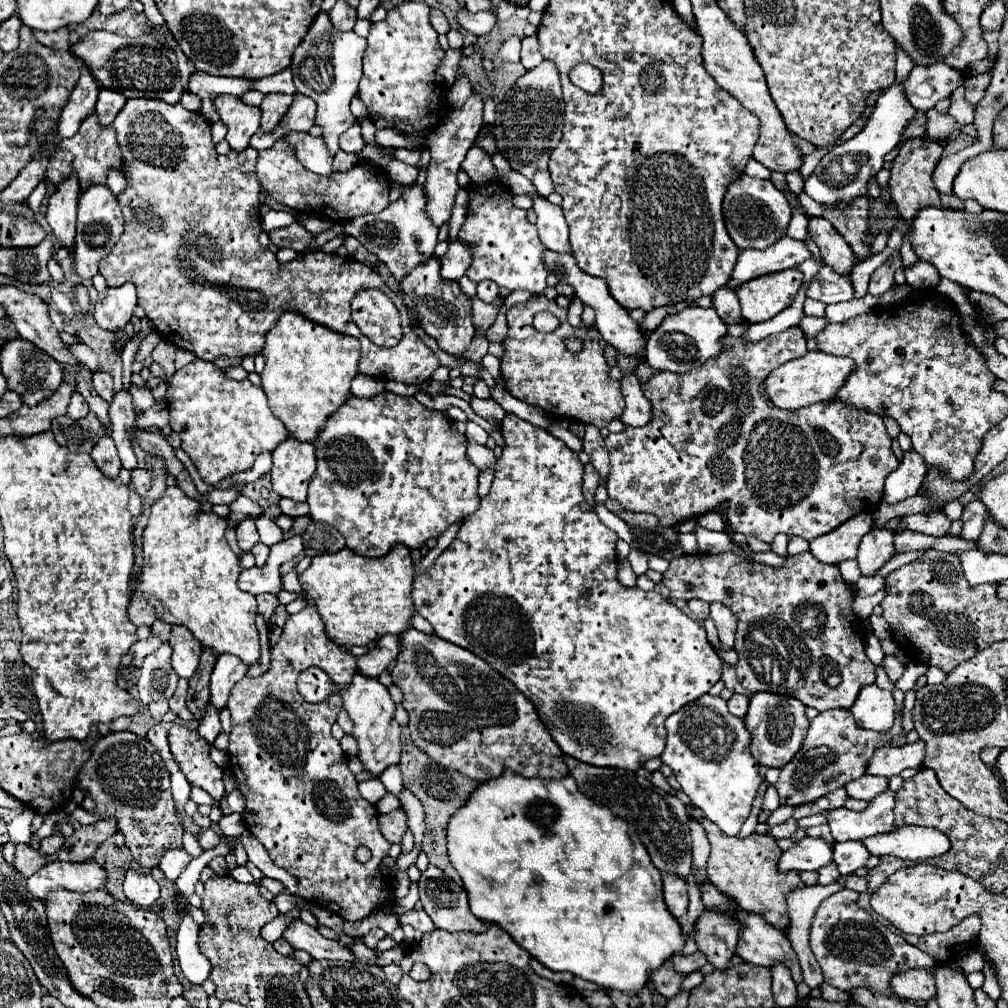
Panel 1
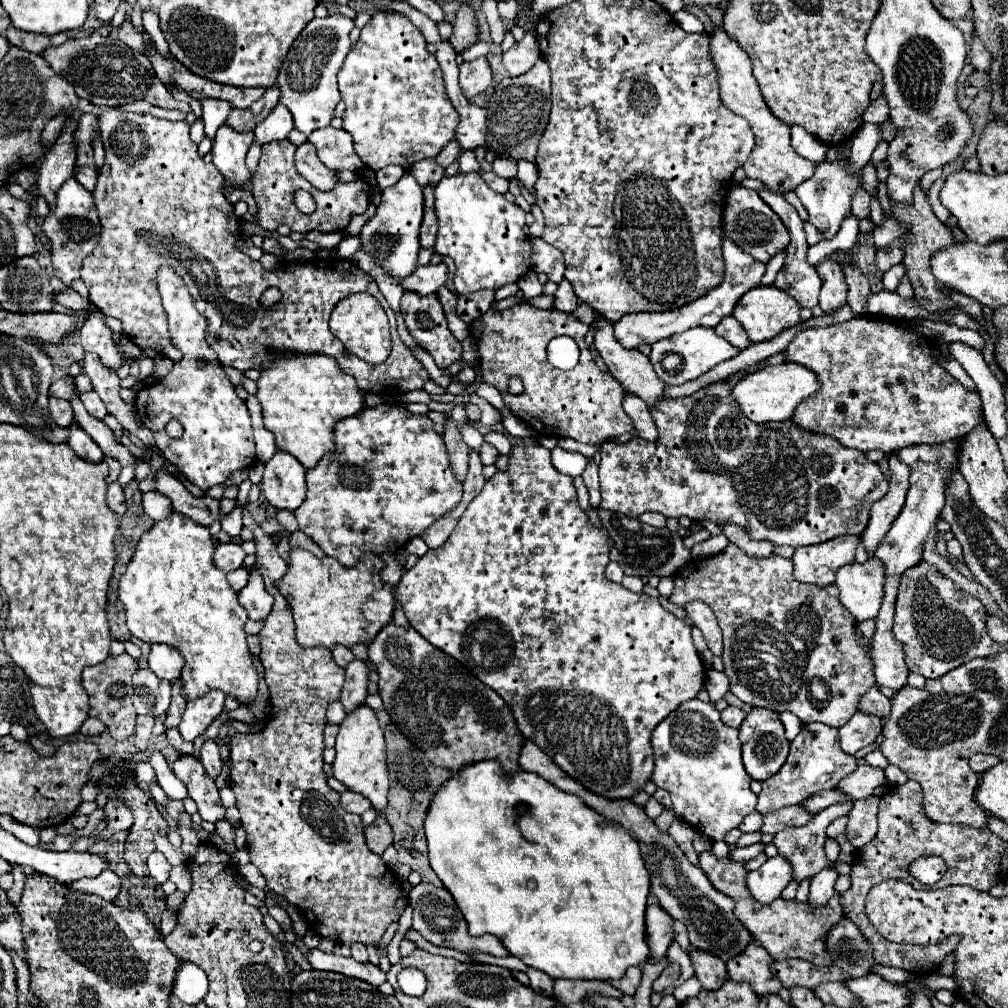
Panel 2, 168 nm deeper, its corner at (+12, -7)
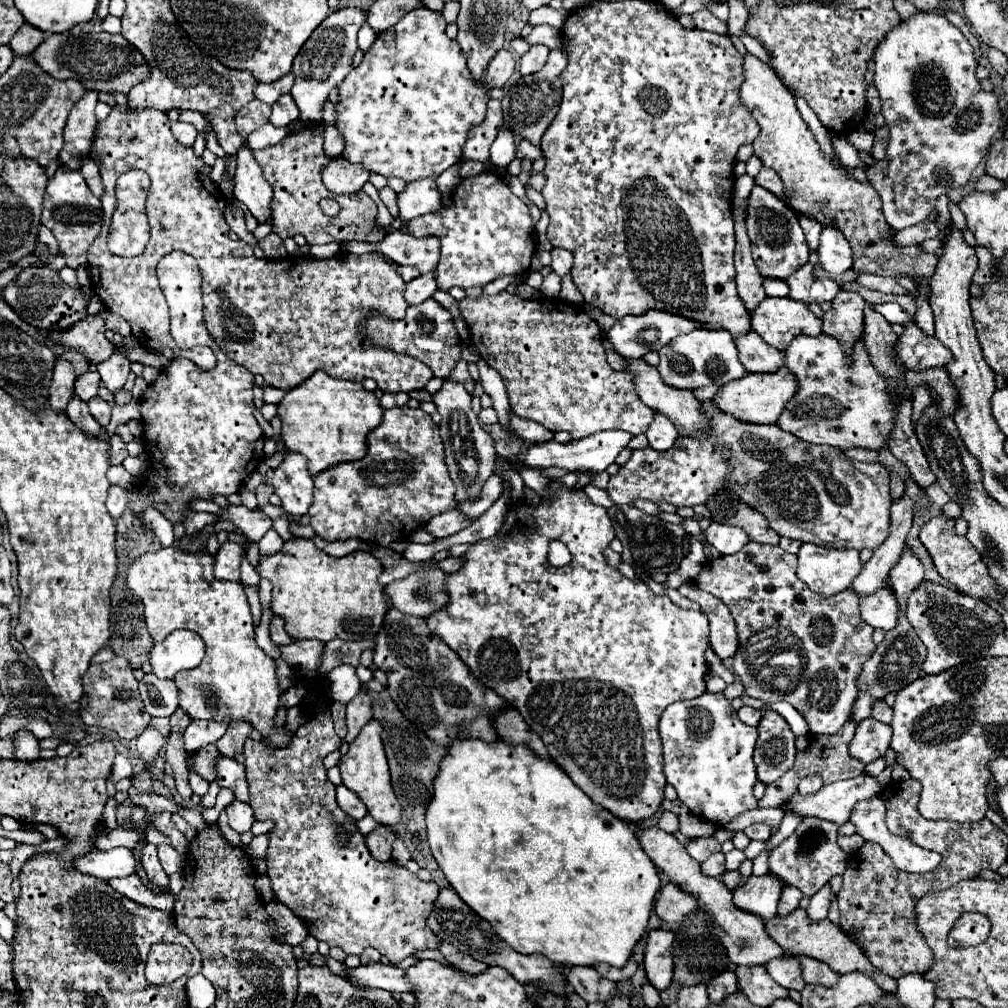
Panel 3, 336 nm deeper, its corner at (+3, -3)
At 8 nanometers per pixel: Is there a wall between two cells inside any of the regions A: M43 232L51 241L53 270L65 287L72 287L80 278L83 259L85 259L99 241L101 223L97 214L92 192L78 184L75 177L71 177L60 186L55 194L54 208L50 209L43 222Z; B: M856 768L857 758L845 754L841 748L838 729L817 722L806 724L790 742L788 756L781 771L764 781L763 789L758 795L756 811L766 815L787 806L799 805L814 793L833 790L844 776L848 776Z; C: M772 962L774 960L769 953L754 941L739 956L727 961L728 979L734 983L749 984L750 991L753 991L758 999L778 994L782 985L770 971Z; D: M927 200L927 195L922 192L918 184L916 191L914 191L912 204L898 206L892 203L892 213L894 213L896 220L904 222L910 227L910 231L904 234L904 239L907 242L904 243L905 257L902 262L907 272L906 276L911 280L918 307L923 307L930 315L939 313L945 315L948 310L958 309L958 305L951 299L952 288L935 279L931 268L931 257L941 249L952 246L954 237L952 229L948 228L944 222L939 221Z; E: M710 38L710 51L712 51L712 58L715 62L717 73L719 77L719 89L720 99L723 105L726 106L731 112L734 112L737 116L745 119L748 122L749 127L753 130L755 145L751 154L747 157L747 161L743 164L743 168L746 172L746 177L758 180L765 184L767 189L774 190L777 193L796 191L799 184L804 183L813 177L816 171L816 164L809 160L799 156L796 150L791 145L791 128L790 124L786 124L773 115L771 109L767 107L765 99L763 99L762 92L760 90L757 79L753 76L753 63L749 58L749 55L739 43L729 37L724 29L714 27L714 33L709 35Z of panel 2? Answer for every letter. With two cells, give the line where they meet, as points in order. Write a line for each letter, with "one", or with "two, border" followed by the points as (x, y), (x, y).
A: one
B: one
C: one
D: one
E: one

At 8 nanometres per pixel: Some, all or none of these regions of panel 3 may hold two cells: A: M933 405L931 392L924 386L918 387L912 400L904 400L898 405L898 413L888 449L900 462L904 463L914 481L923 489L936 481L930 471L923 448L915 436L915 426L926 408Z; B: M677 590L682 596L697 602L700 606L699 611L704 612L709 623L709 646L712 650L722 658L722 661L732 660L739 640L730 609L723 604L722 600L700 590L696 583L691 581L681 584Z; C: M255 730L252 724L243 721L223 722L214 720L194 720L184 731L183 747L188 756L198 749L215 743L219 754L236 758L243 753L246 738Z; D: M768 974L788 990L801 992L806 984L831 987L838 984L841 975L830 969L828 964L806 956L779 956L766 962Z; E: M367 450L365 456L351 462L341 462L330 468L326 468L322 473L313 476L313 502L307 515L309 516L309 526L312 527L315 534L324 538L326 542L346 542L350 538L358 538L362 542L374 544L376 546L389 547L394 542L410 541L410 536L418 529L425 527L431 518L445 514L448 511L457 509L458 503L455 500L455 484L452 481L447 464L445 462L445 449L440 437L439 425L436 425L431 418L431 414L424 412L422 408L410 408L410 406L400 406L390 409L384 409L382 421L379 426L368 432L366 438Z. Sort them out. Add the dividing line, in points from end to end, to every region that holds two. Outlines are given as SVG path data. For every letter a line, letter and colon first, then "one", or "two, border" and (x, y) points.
A: two, border (911, 400), (910, 423), (914, 427)
B: one
C: two, border (228, 722), (225, 731), (215, 743)
D: two, border (799, 957), (801, 976), (807, 983)
E: one

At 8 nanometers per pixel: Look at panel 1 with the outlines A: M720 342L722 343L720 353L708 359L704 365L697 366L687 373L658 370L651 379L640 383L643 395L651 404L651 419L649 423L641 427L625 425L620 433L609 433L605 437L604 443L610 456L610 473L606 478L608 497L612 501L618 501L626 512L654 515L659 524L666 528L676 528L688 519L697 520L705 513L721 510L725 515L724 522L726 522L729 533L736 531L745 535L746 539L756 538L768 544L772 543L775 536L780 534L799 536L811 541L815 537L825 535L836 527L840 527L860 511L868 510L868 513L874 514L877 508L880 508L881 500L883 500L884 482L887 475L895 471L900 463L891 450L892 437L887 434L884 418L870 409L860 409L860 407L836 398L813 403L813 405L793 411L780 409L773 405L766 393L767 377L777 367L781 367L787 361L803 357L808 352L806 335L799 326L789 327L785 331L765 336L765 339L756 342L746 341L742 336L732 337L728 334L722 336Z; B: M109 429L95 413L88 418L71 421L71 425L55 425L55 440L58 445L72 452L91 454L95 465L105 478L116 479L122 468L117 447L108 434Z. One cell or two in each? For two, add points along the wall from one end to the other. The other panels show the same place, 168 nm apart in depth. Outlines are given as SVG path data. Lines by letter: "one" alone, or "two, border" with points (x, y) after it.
A: one
B: two, border (107, 434), (104, 434), (92, 446), (90, 453)

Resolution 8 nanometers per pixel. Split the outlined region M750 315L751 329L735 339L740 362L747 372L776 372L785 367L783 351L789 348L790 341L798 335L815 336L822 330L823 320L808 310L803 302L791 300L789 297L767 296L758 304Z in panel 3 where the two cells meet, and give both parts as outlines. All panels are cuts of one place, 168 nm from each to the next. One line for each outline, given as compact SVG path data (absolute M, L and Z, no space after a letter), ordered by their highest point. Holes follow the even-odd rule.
M767 296L749 315L752 331L780 351L789 348L790 341L798 335L820 334L823 325L807 304L789 297Z
M752 329L735 339L740 362L747 372L767 373L776 372L785 367L783 351L771 347L761 340L759 334Z

